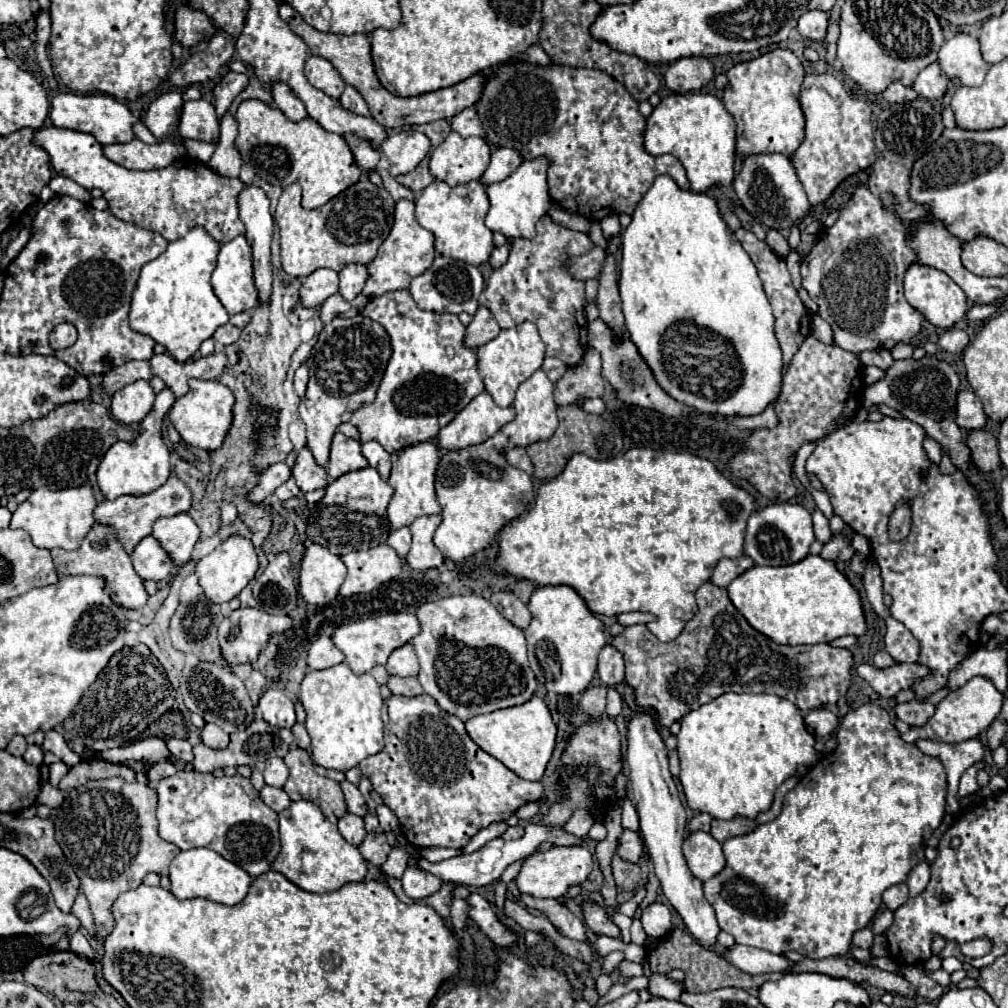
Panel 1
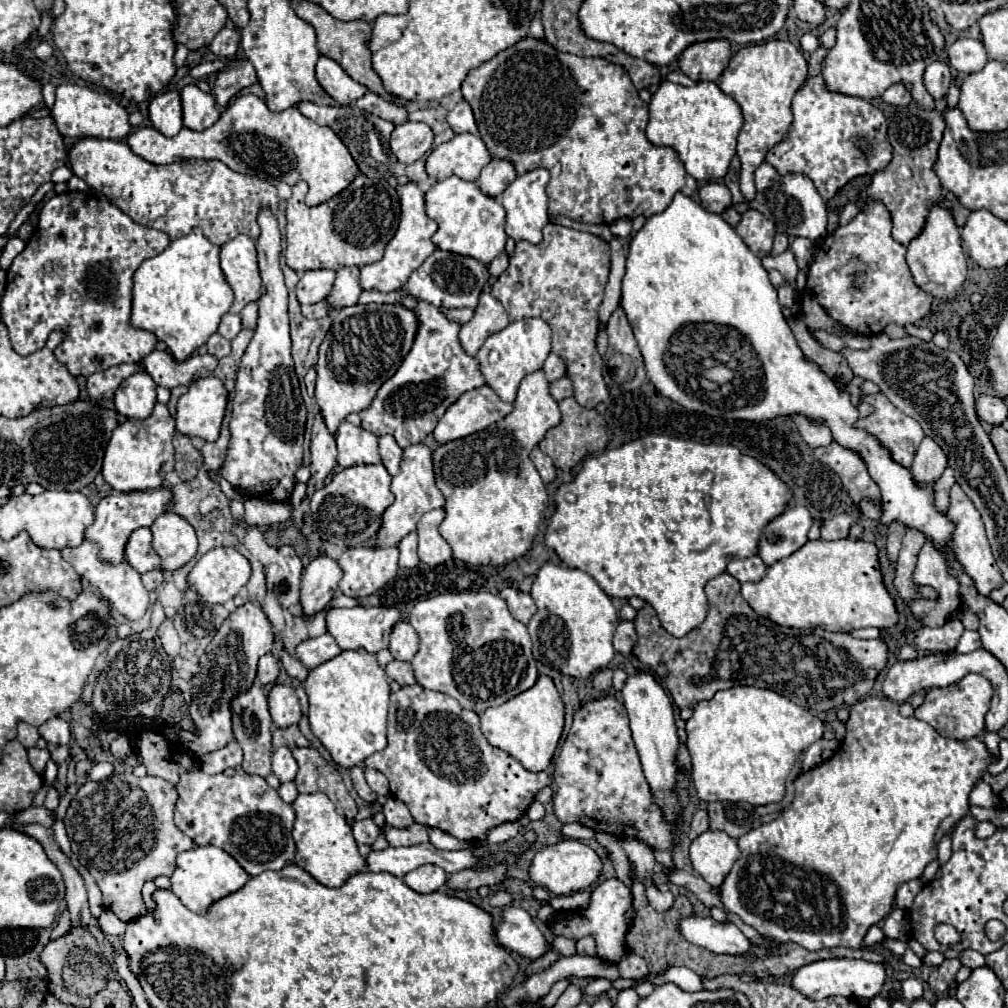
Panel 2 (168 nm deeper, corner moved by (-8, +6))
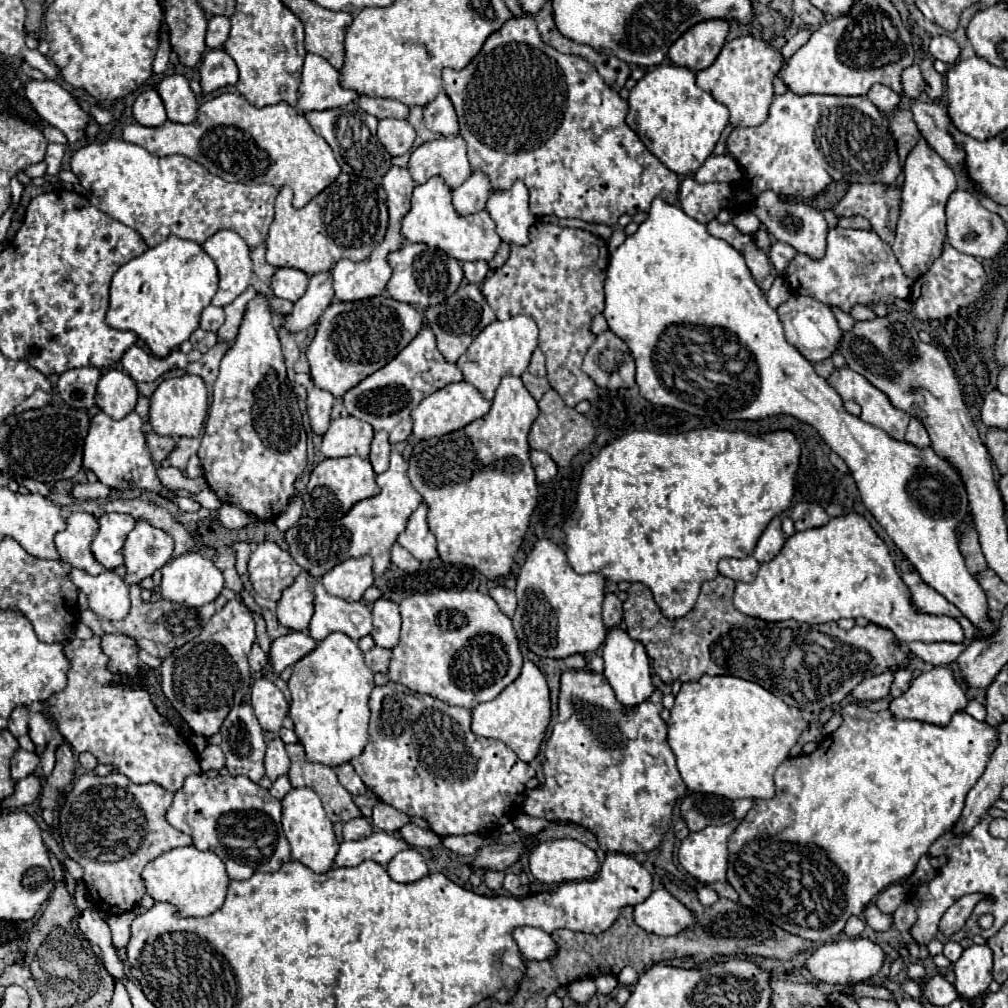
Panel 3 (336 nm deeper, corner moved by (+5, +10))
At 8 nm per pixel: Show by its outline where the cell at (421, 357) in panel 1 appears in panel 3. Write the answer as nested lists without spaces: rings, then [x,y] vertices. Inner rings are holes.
[[[423,326],[421,332],[415,336],[415,340],[411,340],[411,344],[405,350],[401,350],[387,366],[383,366],[381,370],[373,372],[365,380],[361,380],[357,386],[347,390],[343,404],[351,416],[369,422],[375,432],[387,430],[389,442],[395,444],[395,442],[407,440],[411,434],[413,422],[409,414],[413,406],[417,406],[423,398],[437,392],[439,388],[453,382],[461,382],[461,380],[463,380],[463,374],[457,368],[457,364],[449,364],[443,358],[443,354],[435,346],[433,332],[429,330],[429,326]]]

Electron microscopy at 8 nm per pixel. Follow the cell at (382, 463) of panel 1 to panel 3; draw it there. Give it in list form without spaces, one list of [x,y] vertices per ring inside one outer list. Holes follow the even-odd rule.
[[[377,432],[371,442],[371,454],[369,454],[369,462],[373,464],[375,474],[381,474],[389,468],[389,456],[391,456],[391,444],[387,440],[387,434]]]

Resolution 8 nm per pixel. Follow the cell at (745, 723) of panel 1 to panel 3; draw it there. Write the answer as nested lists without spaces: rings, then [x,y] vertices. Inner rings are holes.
[[[703,674],[697,682],[685,682],[675,696],[671,718],[667,720],[669,732],[667,742],[677,758],[677,768],[683,782],[693,792],[717,794],[729,800],[735,798],[773,798],[775,784],[773,774],[777,766],[789,756],[797,738],[805,730],[807,722],[795,706],[787,706],[781,698],[759,686],[737,676],[709,676]]]

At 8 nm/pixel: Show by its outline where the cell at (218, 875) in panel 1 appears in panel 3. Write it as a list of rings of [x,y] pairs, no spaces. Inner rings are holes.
[[[185,846],[185,848],[173,848],[165,852],[163,856],[151,860],[143,872],[141,878],[145,882],[147,894],[155,902],[169,902],[175,906],[177,916],[209,916],[217,908],[223,906],[227,886],[229,886],[229,876],[225,872],[225,864],[221,858],[213,852],[201,852],[195,846]]]

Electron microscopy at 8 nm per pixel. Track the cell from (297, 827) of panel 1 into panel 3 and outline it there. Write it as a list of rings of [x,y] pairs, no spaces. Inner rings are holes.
[[[295,788],[281,802],[283,802],[283,832],[289,840],[291,856],[317,874],[327,872],[333,866],[339,844],[335,840],[333,824],[327,818],[319,796],[311,788]]]

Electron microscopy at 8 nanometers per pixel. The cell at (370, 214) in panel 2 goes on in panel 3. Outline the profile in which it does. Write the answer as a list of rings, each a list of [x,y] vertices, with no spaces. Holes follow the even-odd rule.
[[[339,174],[337,180],[327,186],[319,196],[315,196],[307,206],[303,208],[293,208],[291,206],[291,188],[283,186],[279,190],[279,196],[275,200],[275,218],[269,228],[267,236],[267,262],[275,268],[297,268],[305,272],[307,276],[319,274],[319,272],[329,272],[341,258],[349,260],[365,260],[385,238],[389,216],[387,216],[387,206],[385,206],[385,192],[367,178],[359,178],[355,174]]]

